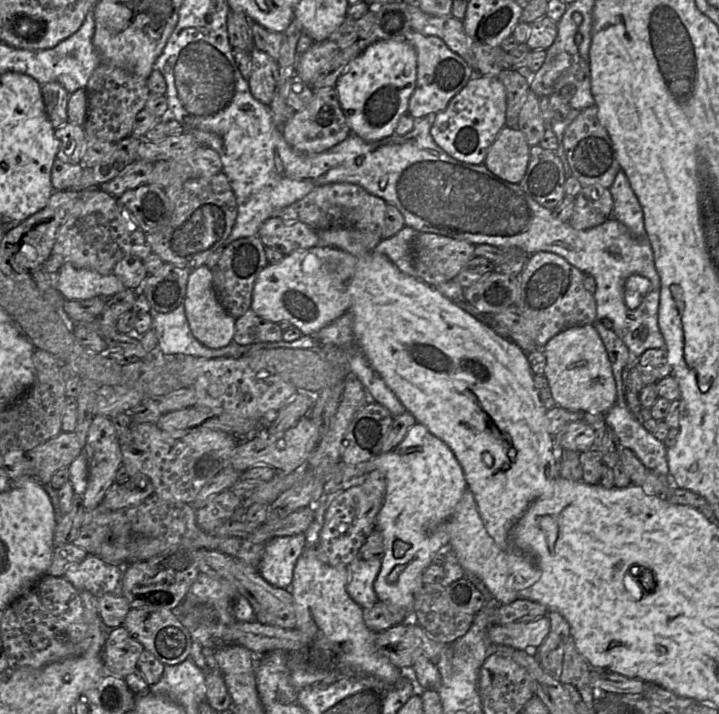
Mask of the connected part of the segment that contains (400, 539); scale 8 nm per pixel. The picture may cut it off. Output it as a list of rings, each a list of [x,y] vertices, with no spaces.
[[[419,422],[408,430],[404,439],[390,452],[379,453],[370,460],[355,465],[339,462],[333,469],[328,482],[348,482],[351,486],[359,485],[362,479],[374,470],[382,471],[386,479],[384,501],[375,523],[376,529],[383,537],[384,554],[380,560],[380,571],[374,581],[374,591],[378,601],[407,610],[406,621],[408,621],[412,619],[411,612],[415,596],[423,585],[423,571],[437,553],[446,549],[441,542],[440,531],[434,530],[453,514],[456,505],[468,488],[467,482],[461,465],[451,449]]]

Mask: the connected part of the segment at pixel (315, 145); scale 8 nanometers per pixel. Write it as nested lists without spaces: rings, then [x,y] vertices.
[[[324,87],[313,91],[309,104],[287,121],[283,129],[285,141],[296,151],[304,154],[324,152],[341,143],[351,135],[350,127],[340,106],[334,87]]]

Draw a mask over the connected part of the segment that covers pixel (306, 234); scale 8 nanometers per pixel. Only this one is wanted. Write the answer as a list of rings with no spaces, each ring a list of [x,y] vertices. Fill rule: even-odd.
[[[271,217],[264,221],[257,236],[265,247],[273,248],[283,255],[319,245],[317,232],[302,222],[285,221]]]

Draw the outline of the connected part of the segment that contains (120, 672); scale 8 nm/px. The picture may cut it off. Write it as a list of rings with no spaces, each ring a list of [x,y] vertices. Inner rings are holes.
[[[123,627],[109,631],[102,660],[106,675],[124,679],[137,668],[137,662],[144,647]]]

